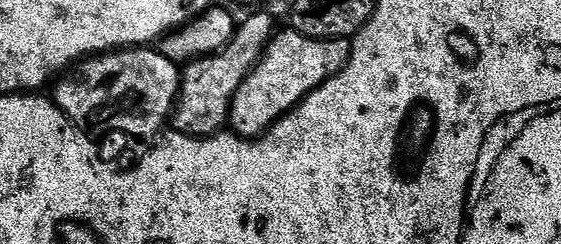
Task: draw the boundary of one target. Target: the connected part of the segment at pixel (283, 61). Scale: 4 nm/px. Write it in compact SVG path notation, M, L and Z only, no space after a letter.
M293 29L279 30L274 40L266 46L262 59L254 72L236 89L230 106L229 130L239 140L254 141L267 134L278 120L292 111L305 95L312 95L319 87L350 63L349 39L313 39L296 33Z

